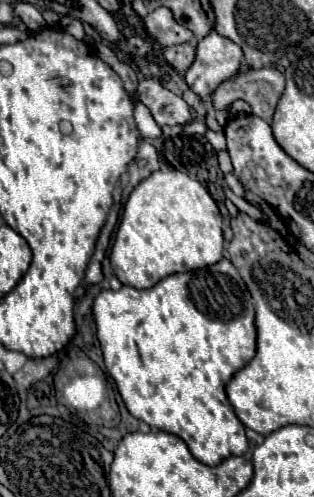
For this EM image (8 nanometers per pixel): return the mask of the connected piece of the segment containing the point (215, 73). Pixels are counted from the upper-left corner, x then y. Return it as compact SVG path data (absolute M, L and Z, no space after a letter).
M212 30L198 42L196 60L186 72L186 82L198 96L208 96L220 82L238 72L242 58L238 44Z

